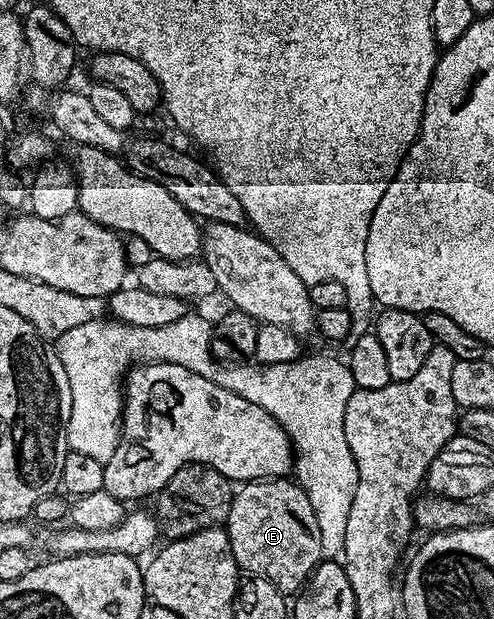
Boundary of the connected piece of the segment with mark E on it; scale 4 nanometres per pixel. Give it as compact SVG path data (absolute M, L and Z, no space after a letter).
M288 477L258 479L243 484L233 494L226 530L237 568L245 576L266 577L266 581L270 581L286 597L299 592L308 582L312 570L322 561L322 537L318 533L318 517L314 517L310 497L299 483Z

